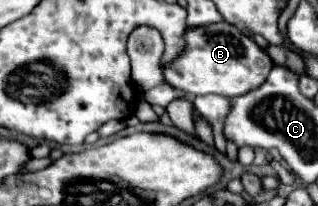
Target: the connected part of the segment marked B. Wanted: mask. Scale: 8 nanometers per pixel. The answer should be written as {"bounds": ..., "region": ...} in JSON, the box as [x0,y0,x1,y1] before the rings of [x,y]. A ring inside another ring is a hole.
{"bounds":[163,22,273,98],"region":[[[227,22],[209,26],[197,26],[185,30],[185,52],[177,60],[163,68],[163,76],[173,88],[181,88],[189,96],[219,94],[227,98],[243,96],[245,92],[259,88],[273,68],[271,58],[249,36]]]}

